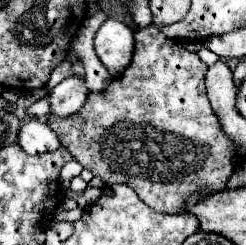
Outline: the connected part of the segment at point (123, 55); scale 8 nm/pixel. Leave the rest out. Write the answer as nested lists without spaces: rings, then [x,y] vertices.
[[[107,18],[95,34],[95,52],[113,78],[129,66],[133,46],[133,30],[113,18]]]

